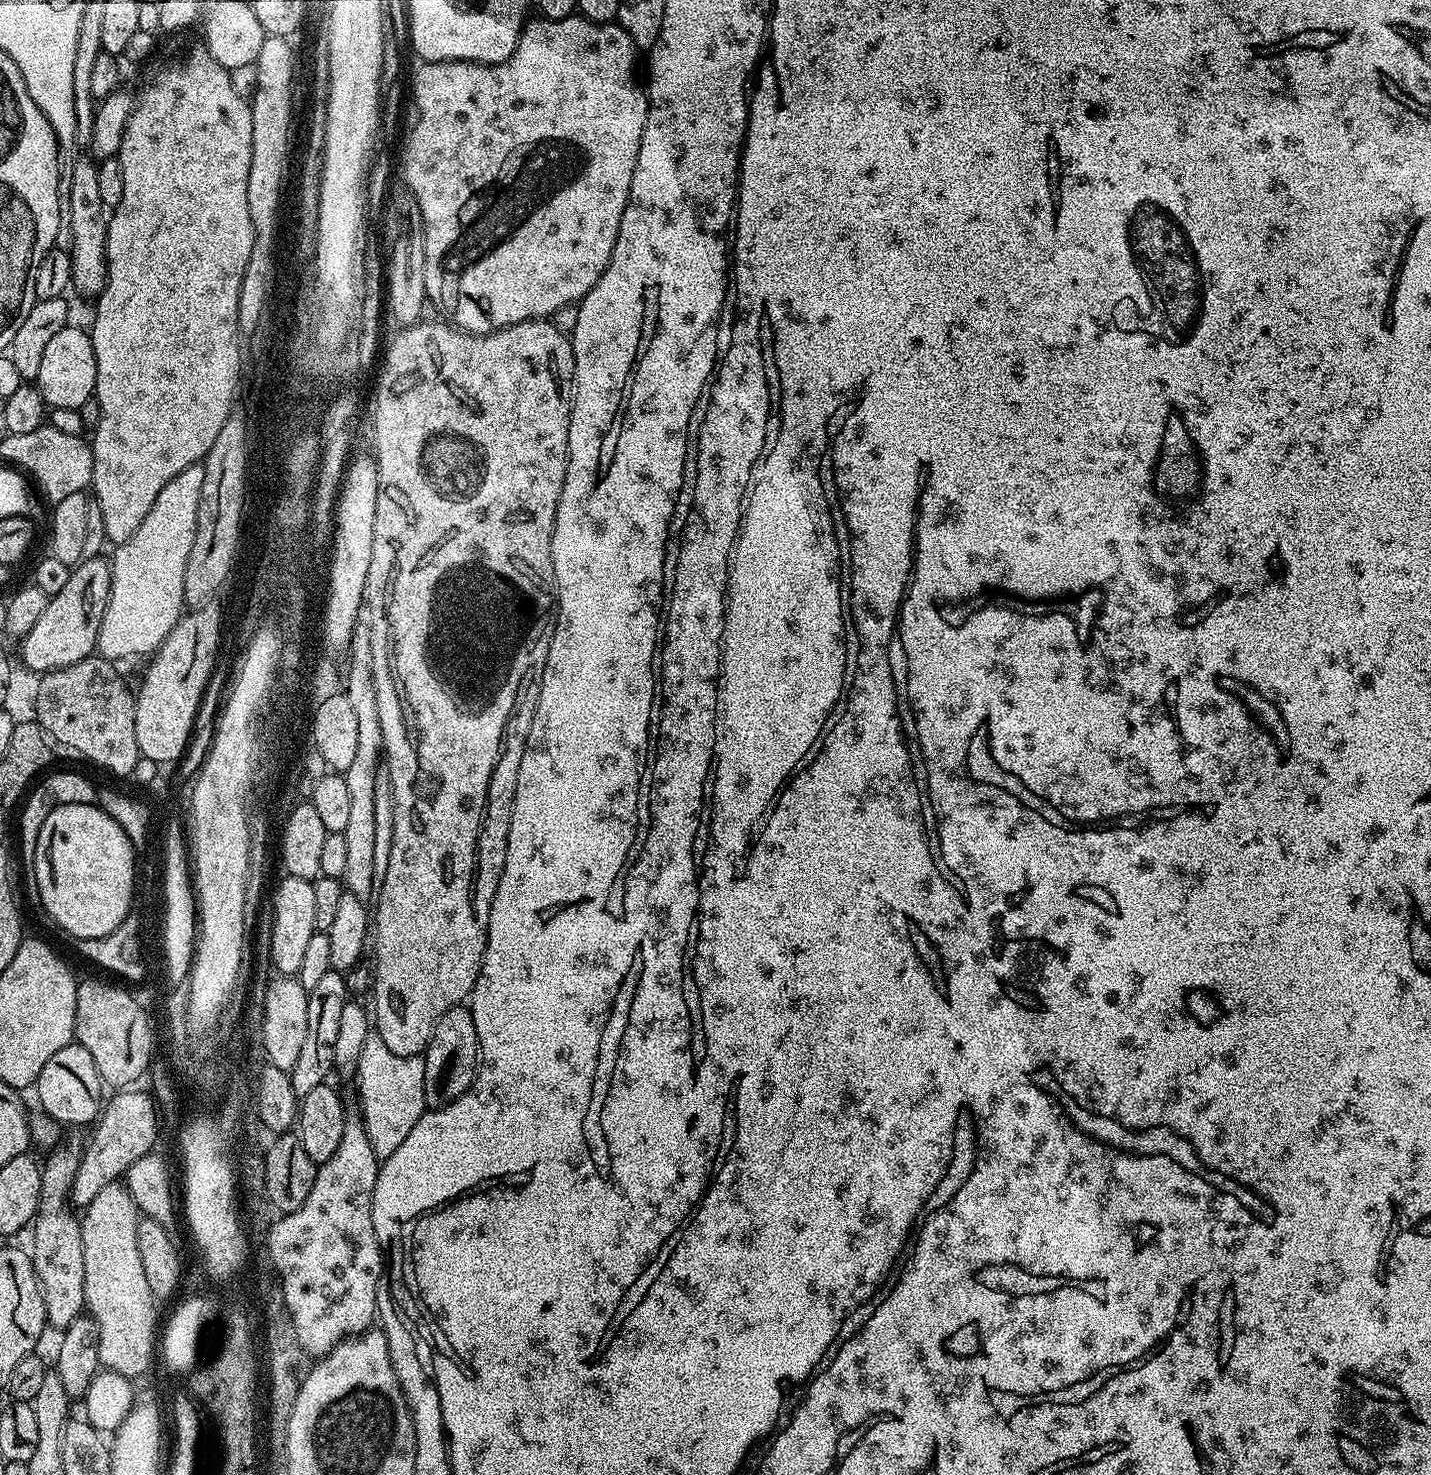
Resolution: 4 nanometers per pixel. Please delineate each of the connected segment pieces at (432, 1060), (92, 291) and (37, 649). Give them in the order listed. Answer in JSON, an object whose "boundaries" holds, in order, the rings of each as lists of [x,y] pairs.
{"boundaries":[[[[457,1006],[446,1010],[446,1014],[442,1014],[442,1018],[438,1018],[430,1042],[422,1055],[426,1066],[425,1105],[432,1110],[444,1108],[450,1102],[457,1100],[476,1078],[480,1059],[480,1043],[476,1037],[471,1007]]],[[[91,155],[80,156],[72,164],[72,177],[66,180],[66,216],[72,219],[72,288],[84,296],[99,297],[100,291],[108,285],[108,221],[100,191],[98,191],[98,164]]],[[[103,555],[89,560],[81,559],[72,568],[69,580],[58,594],[49,599],[46,610],[38,614],[38,622],[19,641],[20,656],[24,664],[35,674],[53,672],[74,662],[82,662],[96,652],[98,630],[102,626],[102,614],[108,609],[110,586],[112,585],[112,565]]]]}

